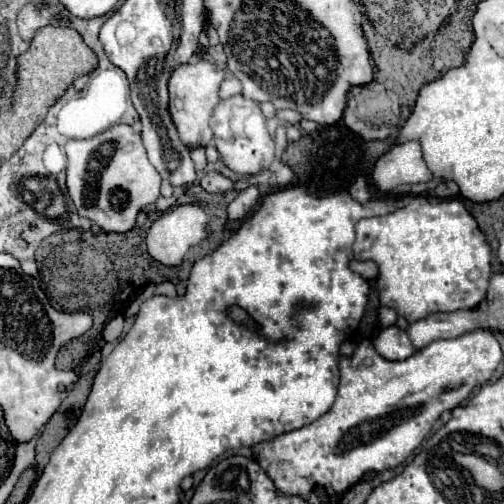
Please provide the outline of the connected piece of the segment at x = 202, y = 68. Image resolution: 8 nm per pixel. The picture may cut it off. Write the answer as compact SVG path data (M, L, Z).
M199 60L197 64L183 64L177 66L169 78L169 114L171 120L179 132L179 138L187 148L205 148L211 138L211 112L215 104L221 100L219 98L219 84L225 78L225 70L221 70L217 64L211 64L207 60Z

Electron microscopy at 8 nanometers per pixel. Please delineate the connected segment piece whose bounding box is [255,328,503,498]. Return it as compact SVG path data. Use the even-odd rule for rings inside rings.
M471 330L457 338L443 338L433 340L429 346L413 354L403 362L389 362L381 358L375 350L371 340L363 340L353 356L339 356L339 394L333 402L331 410L325 412L321 418L303 426L293 432L285 432L275 436L267 442L255 446L257 460L261 468L269 474L269 478L277 484L277 490L283 494L299 494L303 498L309 496L315 484L323 488L331 488L333 492L345 492L353 484L361 480L367 470L391 470L403 464L411 452L423 442L429 434L431 426L439 418L441 412L453 410L455 406L463 404L471 392L483 386L495 372L495 368L503 360L501 344L493 330Z

